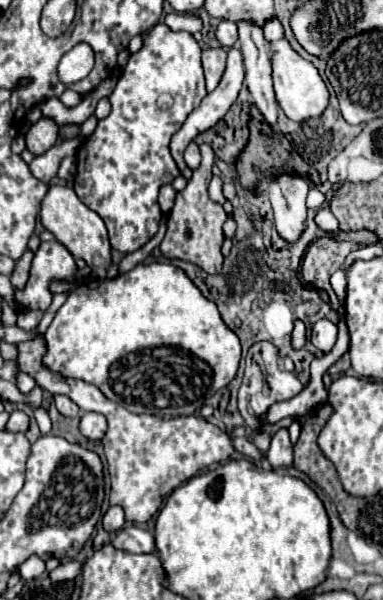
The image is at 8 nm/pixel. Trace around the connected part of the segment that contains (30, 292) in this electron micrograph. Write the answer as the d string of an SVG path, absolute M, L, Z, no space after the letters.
M57 240L43 242L39 250L35 252L33 266L31 266L31 276L25 286L25 290L17 290L17 302L21 310L47 310L53 294L49 292L49 282L51 280L73 280L77 268L75 268L75 258L71 252Z

